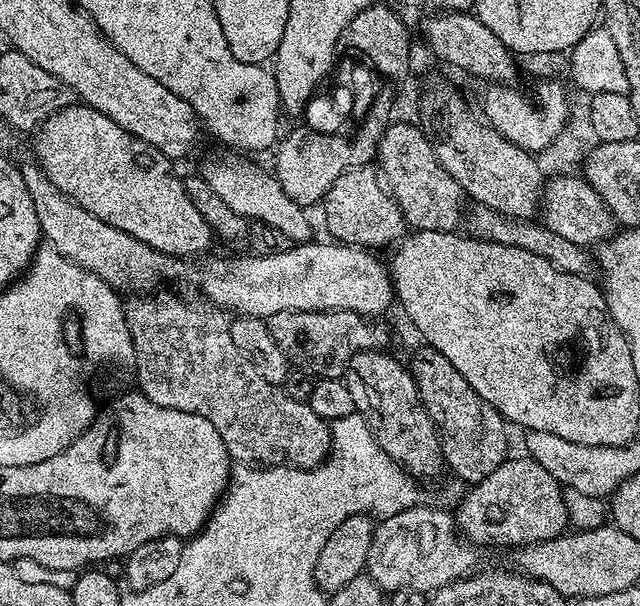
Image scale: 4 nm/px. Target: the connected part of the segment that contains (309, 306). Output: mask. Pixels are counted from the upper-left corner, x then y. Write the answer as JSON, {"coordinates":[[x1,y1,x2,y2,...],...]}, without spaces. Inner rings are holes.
{"coordinates":[[296,243,278,255,209,256,196,273,199,296,217,309,241,317,274,316,278,311,333,313,354,311,365,319,380,319,394,305,392,274,375,252,358,245]]}

